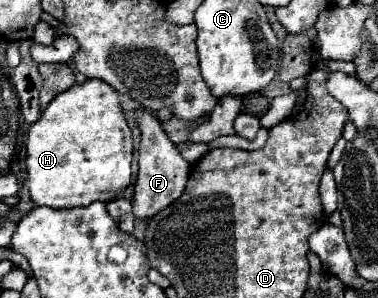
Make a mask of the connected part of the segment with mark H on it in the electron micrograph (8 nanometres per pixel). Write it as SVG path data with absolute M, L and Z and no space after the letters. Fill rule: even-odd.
M85 81L83 85L73 85L69 91L57 95L41 113L39 121L31 123L29 127L25 165L31 201L35 205L47 205L51 209L87 207L93 201L109 203L111 195L121 193L131 183L131 155L131 129L127 127L125 115L121 113L115 89L105 81Z

